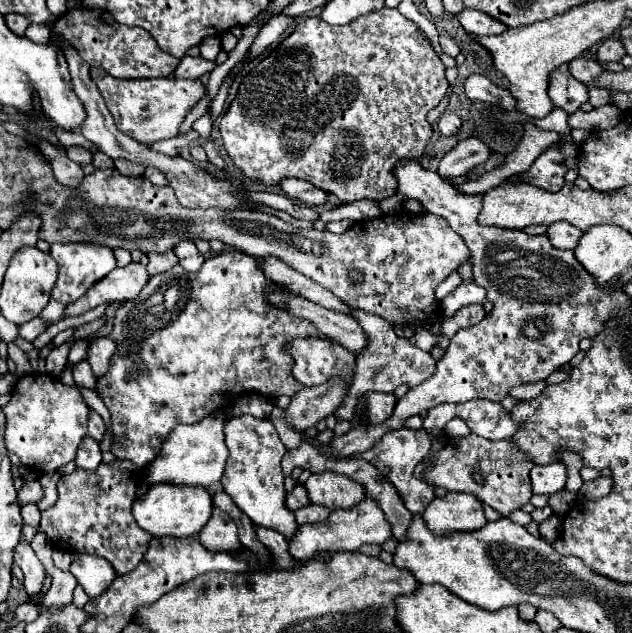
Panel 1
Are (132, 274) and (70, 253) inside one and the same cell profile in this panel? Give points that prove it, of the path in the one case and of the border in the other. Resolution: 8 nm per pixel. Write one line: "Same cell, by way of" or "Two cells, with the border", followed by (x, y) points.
Two cells, with the border (66, 306), (81, 299), (98, 280), (103, 280), (117, 267)

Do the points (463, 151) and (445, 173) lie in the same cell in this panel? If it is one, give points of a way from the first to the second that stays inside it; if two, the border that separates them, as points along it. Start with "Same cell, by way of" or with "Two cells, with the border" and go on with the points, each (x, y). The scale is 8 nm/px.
Same cell, by way of (445, 166)

